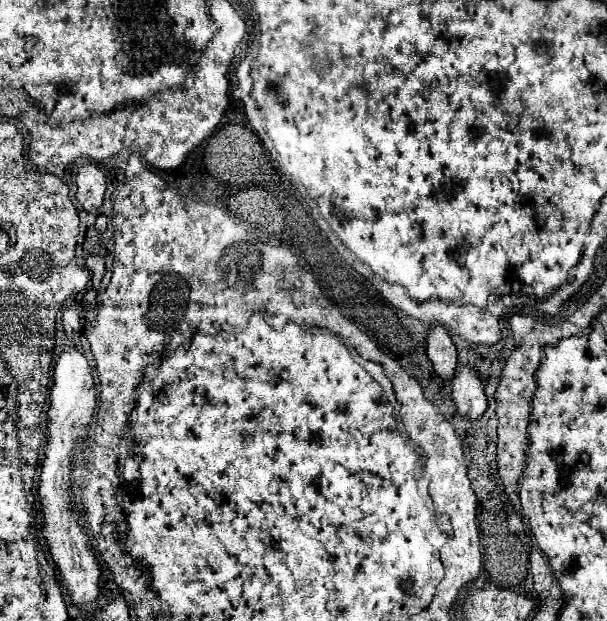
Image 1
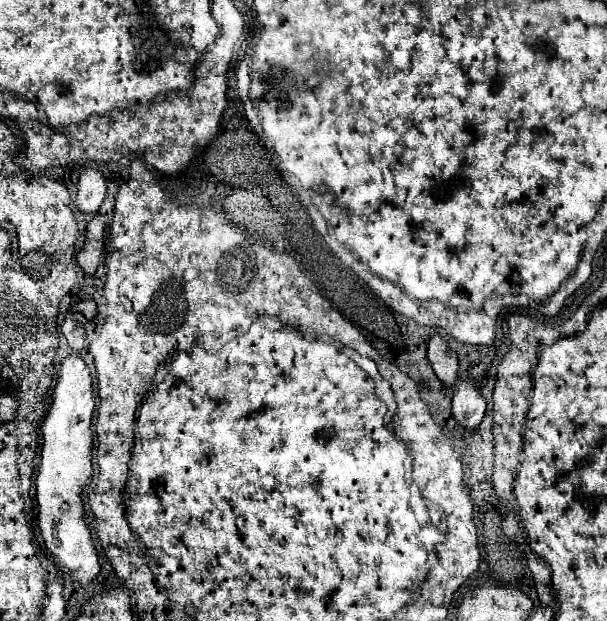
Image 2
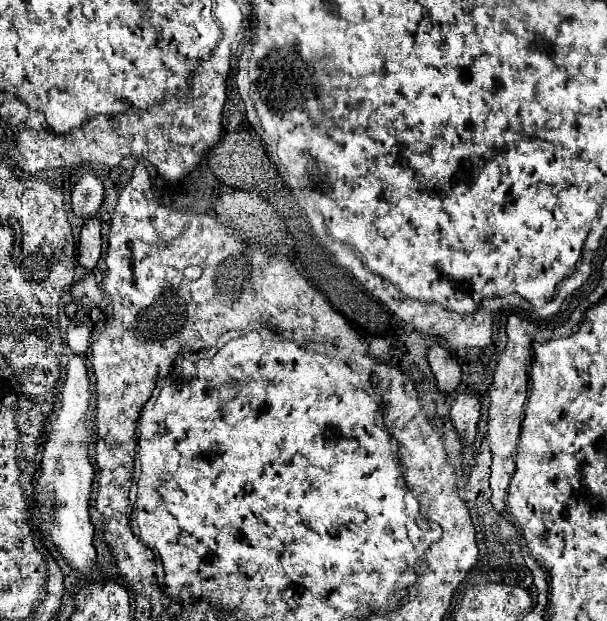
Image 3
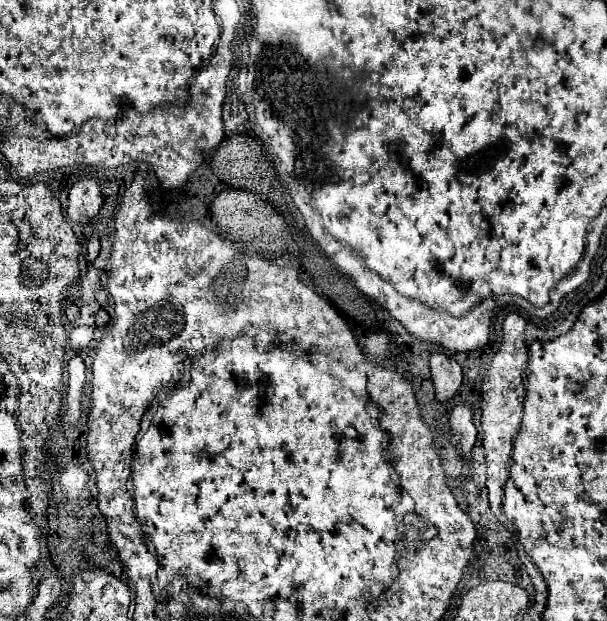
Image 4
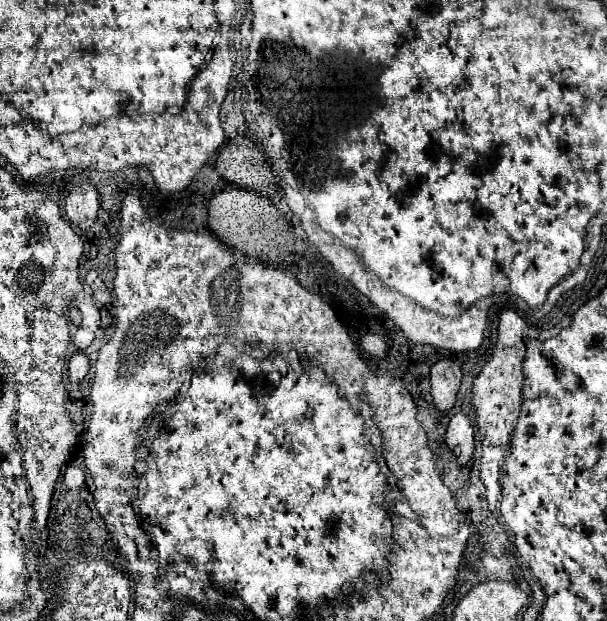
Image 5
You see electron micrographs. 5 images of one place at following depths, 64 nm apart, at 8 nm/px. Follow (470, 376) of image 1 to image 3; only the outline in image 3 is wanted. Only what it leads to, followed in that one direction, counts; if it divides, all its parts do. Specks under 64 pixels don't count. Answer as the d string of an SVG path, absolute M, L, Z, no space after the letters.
M458 396L450 410L450 420L458 430L464 446L470 446L474 442L476 424L480 420L480 402L474 396Z

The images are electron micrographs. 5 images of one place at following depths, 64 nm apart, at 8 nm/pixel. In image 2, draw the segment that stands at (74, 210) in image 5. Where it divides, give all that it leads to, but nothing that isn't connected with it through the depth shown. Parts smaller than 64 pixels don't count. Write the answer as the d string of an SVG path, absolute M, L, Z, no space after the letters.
M86 168L78 180L76 206L84 214L96 214L106 196L106 182L98 170Z

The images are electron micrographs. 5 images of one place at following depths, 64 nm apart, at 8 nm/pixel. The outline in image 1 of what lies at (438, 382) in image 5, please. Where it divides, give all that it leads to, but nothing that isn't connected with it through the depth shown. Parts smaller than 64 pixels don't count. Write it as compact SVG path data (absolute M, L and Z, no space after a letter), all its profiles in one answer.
M434 326L428 334L428 348L426 354L434 364L434 372L442 380L452 380L456 372L456 348L450 340L450 334L442 326Z

